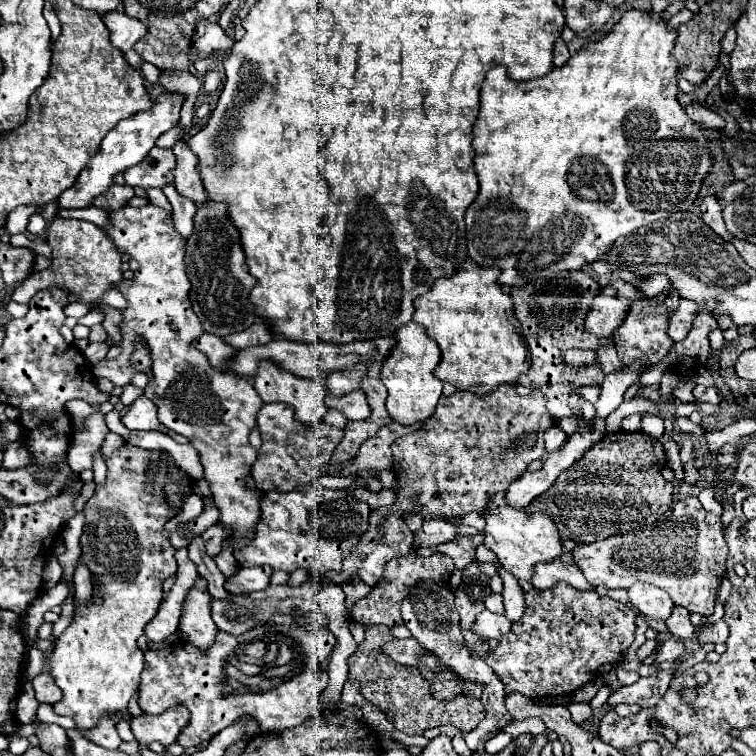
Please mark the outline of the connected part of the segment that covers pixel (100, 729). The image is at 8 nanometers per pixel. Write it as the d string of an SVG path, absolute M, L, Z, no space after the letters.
M102 717L102 721L94 729L90 729L90 733L84 733L84 737L102 747L118 749L122 739L116 733L116 723L118 723L118 717Z

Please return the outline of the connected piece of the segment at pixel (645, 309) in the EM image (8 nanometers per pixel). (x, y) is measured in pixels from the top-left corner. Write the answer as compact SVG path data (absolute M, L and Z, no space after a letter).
M648 299L632 301L632 309L630 309L628 317L624 319L624 323L614 333L616 351L618 351L618 357L622 359L622 363L628 365L634 359L644 359L644 361L648 361L646 367L652 367L658 361L662 361L674 345L674 341L666 335L666 329L668 329L668 311L664 305L654 307L654 305L650 305Z

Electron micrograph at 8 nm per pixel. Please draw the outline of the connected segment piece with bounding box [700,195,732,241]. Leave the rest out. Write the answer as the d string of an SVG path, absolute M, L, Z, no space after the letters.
M706 195L702 199L702 219L704 223L716 233L720 235L724 241L732 241L732 233L728 233L724 221L722 221L722 205L718 203L718 199L714 195Z

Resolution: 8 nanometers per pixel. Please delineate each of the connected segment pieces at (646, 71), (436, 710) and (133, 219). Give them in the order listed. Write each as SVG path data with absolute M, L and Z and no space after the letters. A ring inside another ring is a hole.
M630 9L626 11L620 21L612 27L610 33L606 33L600 41L586 43L578 53L574 53L560 69L554 67L546 77L538 77L534 81L512 81L506 73L504 65L492 67L486 73L482 93L480 93L480 115L474 125L474 149L476 149L476 175L480 183L480 191L474 199L474 203L466 211L466 233L468 233L468 255L478 265L496 265L502 269L500 285L504 287L520 287L526 285L530 279L538 277L552 277L558 271L568 269L584 269L590 261L600 259L608 253L608 249L614 245L618 237L624 237L644 225L650 225L654 221L666 219L670 213L688 211L692 203L696 201L704 177L710 173L714 159L708 149L710 137L704 133L704 127L694 123L678 103L678 69L680 65L672 57L672 49L676 43L676 29L670 29L664 19L656 19L648 15L646 11ZM520 201L526 201L526 207L520 209Z
M370 625L366 627L366 639L358 645L358 649L348 657L348 679L360 683L360 693L366 701L376 705L386 717L394 723L394 727L408 735L422 735L428 727L438 725L456 725L460 731L472 731L484 719L484 705L480 699L470 699L460 695L452 701L438 701L430 693L430 681L426 681L418 669L410 669L406 665L398 665L388 655L382 653L382 645L392 639L392 633L386 625Z
M126 203L118 213L108 213L108 219L110 225L104 233L114 241L120 253L138 261L140 277L114 285L128 301L128 307L122 311L122 341L118 345L122 353L114 361L98 361L94 365L94 375L110 379L118 387L128 385L134 375L130 365L134 341L136 337L142 337L148 343L154 377L144 389L144 395L158 407L160 423L166 429L188 437L196 447L204 465L204 479L220 509L218 521L232 527L234 535L248 533L248 537L236 539L234 547L238 549L254 537L250 531L260 519L260 499L254 491L244 487L244 479L250 477L252 463L256 461L256 451L248 443L248 435L256 427L262 399L252 381L216 371L208 363L208 357L194 347L194 339L202 335L204 329L188 299L190 279L184 263L186 241L182 241L182 235L174 229L170 215L156 205L132 207Z

